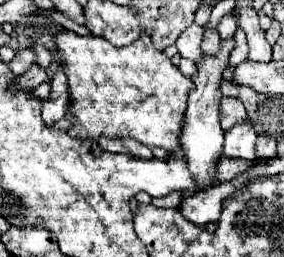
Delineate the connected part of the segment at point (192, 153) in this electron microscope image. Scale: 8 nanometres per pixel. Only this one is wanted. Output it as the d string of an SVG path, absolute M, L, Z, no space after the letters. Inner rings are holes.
M233 38L221 40L221 48L215 56L203 56L201 62L197 62L197 72L191 76L195 90L189 94L189 104L185 110L185 126L181 132L181 148L187 156L189 170L195 176L195 182L201 188L207 188L213 184L213 174L217 170L217 160L223 154L223 130L219 126L219 102L223 98L219 84L223 80L223 72L229 66L229 56L233 52Z

